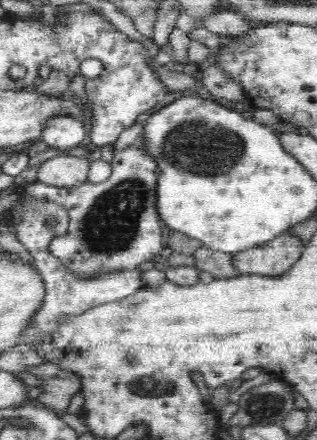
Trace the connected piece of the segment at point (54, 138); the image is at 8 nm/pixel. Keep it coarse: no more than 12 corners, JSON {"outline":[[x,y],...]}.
{"outline":[[52,116],[40,137],[62,152],[87,141],[84,123]]}

